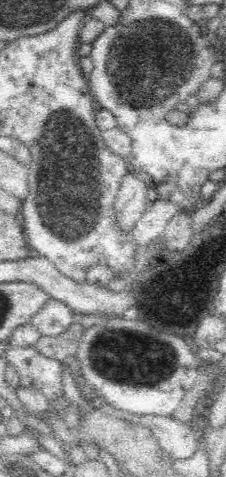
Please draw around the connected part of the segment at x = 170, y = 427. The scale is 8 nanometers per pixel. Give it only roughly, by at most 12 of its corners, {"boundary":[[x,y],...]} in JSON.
{"boundary":[[138,417],[171,459],[188,460],[199,440],[184,418]]}

